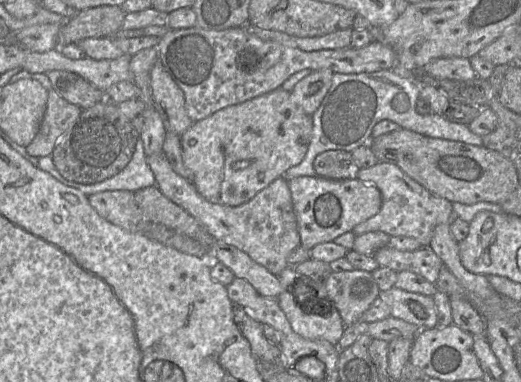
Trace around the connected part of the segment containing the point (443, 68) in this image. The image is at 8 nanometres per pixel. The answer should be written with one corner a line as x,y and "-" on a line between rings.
449,57
435,59
423,67
423,73
435,79
471,81
477,77
470,59

